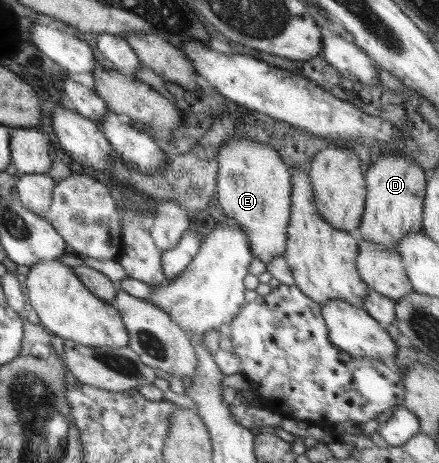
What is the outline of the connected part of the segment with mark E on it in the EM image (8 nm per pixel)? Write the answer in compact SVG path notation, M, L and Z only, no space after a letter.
M237 136L228 138L228 141L220 147L217 157L219 164L217 193L220 206L228 218L235 220L242 227L250 243L253 258L262 260L267 266L273 258L283 255L286 250L287 228L291 213L291 171L276 149L266 144L256 144L248 138Z

